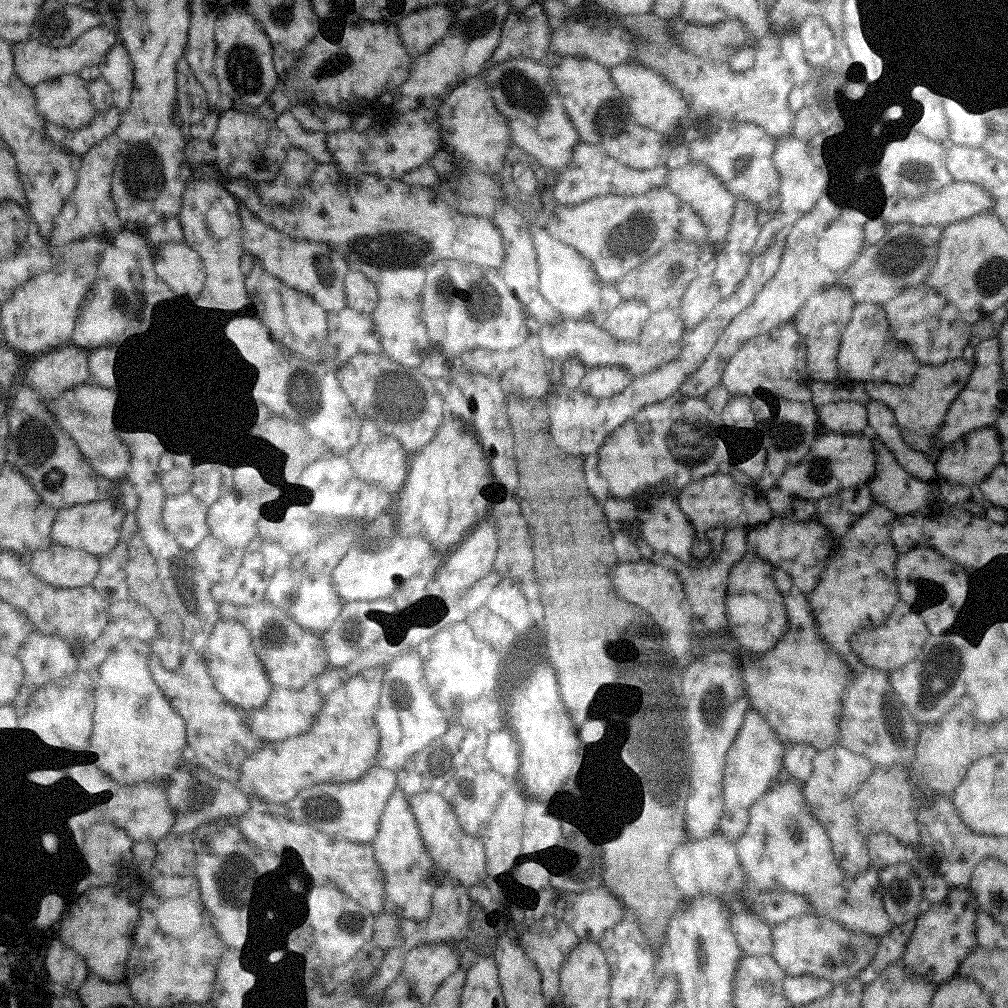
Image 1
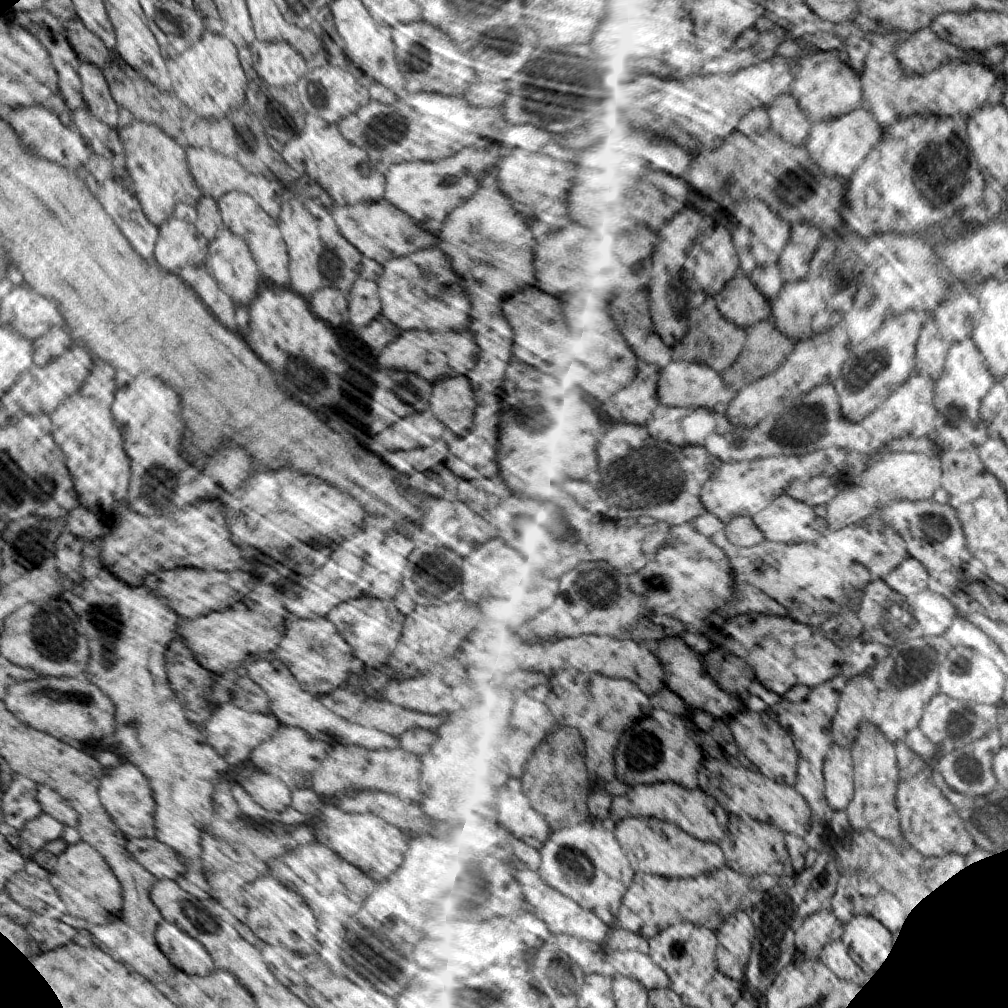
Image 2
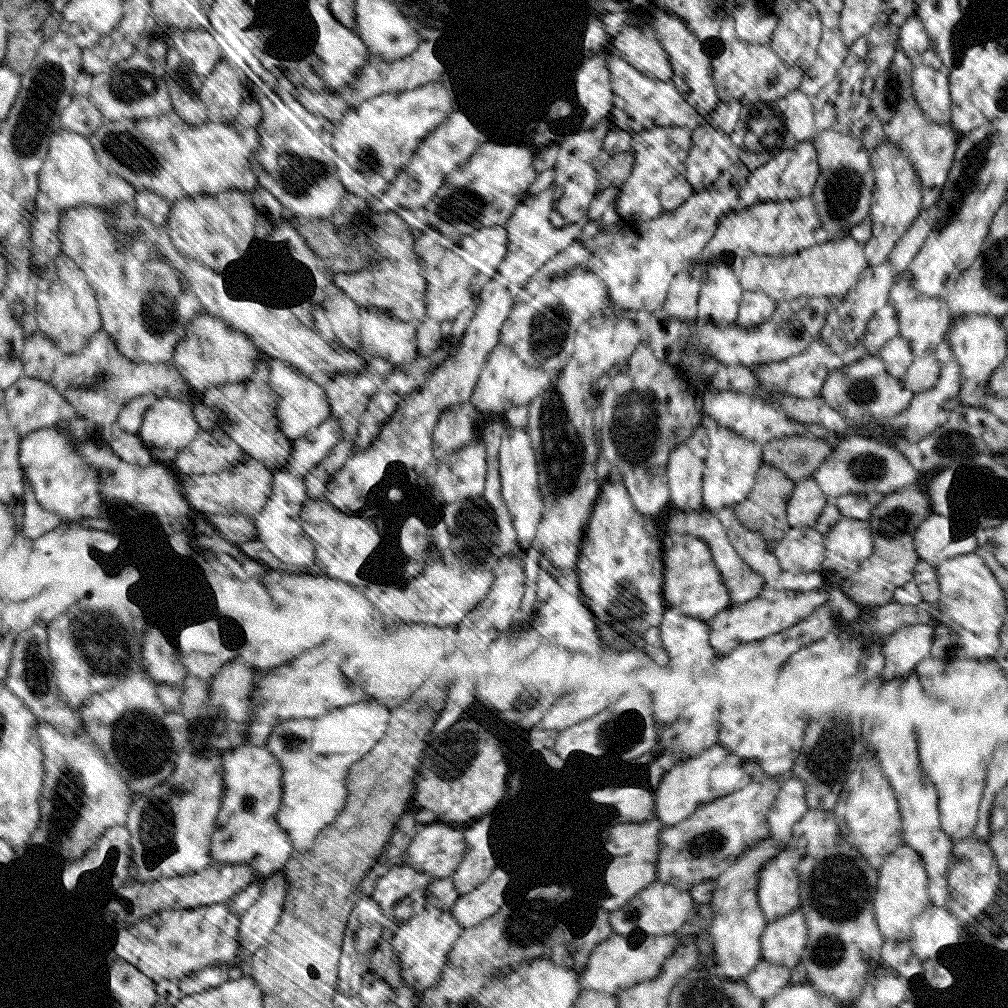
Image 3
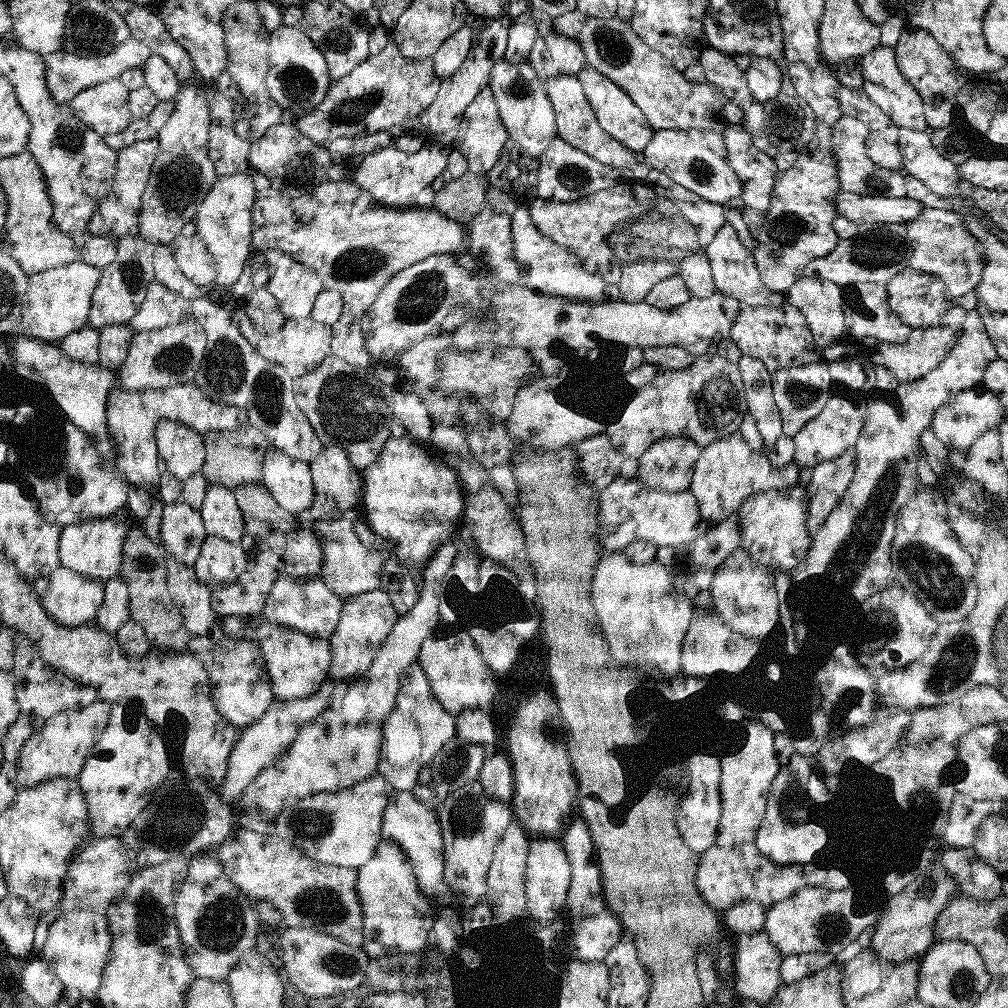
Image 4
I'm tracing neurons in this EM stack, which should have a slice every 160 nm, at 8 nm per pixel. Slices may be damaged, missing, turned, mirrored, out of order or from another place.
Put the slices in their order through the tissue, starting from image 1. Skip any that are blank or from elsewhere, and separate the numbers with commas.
1, 4, 2, 3

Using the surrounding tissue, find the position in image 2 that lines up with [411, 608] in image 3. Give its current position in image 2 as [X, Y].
[330, 572]

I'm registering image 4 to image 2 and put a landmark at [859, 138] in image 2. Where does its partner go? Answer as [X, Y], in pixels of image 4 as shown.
[72, 545]

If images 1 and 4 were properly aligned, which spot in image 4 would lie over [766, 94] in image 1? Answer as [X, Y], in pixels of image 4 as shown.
[715, 104]

